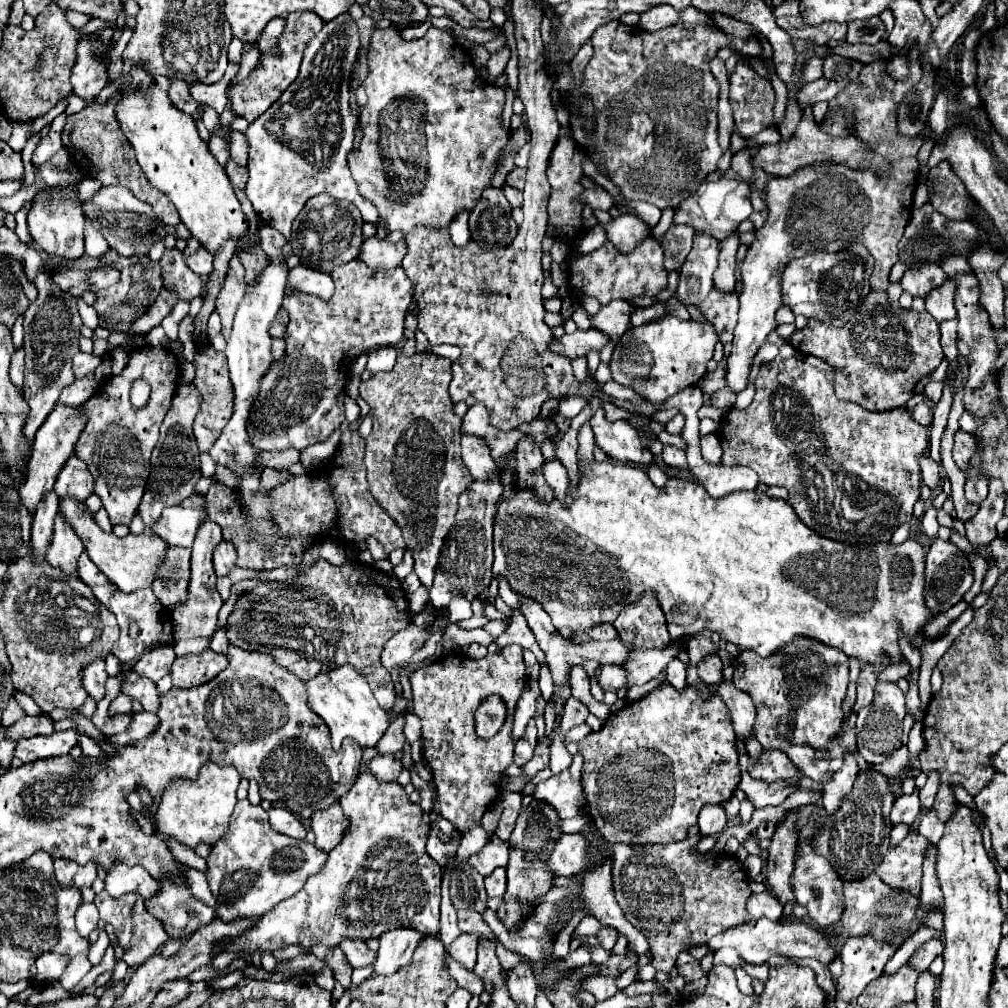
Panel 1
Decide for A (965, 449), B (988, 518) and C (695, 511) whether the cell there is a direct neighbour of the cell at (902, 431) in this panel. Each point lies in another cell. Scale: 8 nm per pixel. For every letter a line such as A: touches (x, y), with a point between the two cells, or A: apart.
A: apart
B: apart
C: touches (829, 537)

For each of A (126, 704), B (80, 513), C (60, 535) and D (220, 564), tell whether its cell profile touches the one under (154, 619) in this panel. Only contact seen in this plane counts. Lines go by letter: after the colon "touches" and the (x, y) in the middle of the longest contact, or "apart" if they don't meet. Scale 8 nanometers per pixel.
A: apart
B: touches (107, 577)
C: touches (77, 563)
D: apart

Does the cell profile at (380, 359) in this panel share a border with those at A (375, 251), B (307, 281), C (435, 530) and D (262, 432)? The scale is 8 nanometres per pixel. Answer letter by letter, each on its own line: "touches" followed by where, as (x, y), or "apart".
A: apart
B: apart
C: touches (391, 369)
D: touches (381, 347)

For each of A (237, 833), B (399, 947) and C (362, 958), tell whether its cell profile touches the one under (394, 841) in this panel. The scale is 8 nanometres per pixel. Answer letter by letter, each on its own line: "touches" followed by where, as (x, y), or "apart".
A: touches (298, 890)
B: touches (402, 927)
C: touches (351, 939)

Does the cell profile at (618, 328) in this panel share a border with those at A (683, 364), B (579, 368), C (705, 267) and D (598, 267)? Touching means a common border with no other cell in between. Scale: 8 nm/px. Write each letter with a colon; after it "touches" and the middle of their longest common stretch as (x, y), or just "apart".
A: touches (623, 333)
B: apart
C: apart
D: touches (614, 300)

